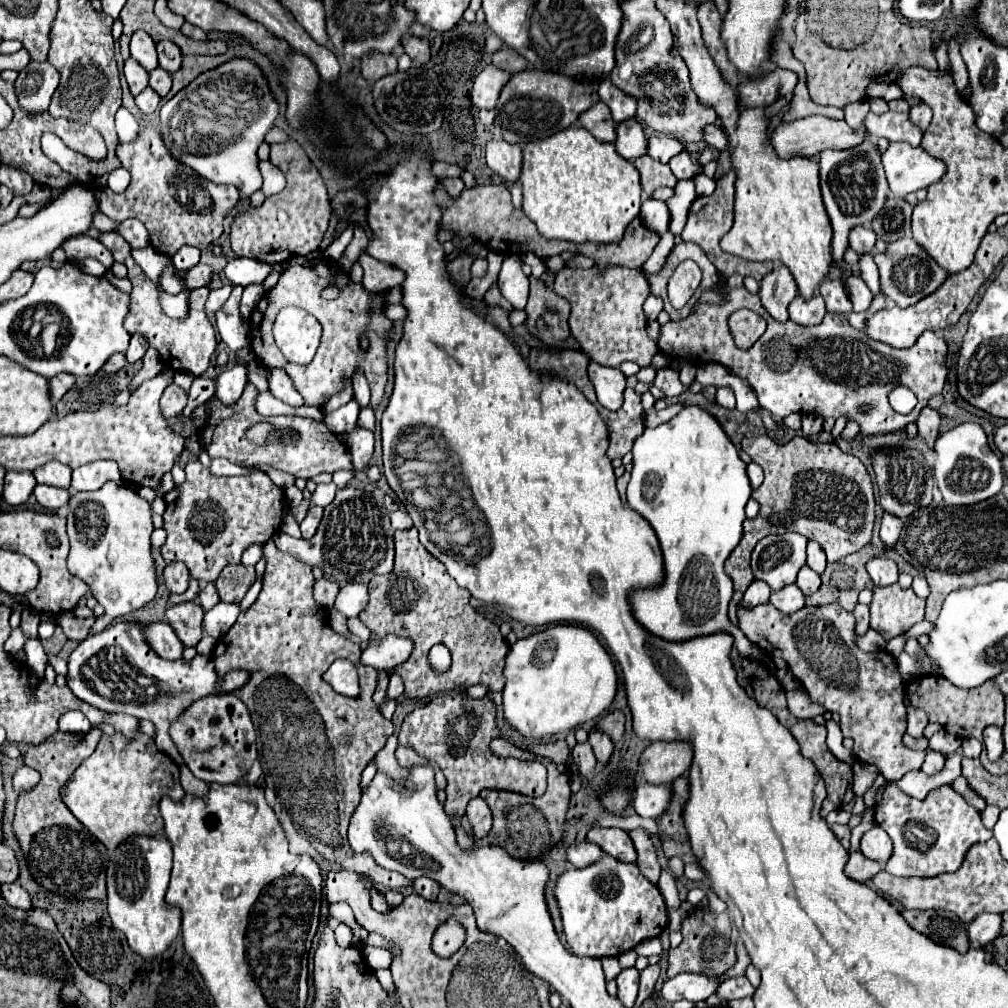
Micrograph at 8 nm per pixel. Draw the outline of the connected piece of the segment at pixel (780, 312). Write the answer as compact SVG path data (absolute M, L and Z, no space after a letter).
M776 266L768 276L764 276L758 294L768 314L778 322L786 322L788 304L798 296L798 286L786 266Z

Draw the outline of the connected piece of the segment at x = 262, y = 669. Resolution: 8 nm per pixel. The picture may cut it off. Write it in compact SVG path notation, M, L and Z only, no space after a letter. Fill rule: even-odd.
M272 540L264 546L264 558L268 564L266 564L262 592L258 594L256 602L248 610L240 612L236 624L218 640L212 652L216 670L222 676L234 668L246 668L252 674L250 682L234 694L250 710L252 724L258 734L258 746L260 746L258 760L264 772L274 780L276 798L280 798L282 810L290 814L294 828L302 836L308 836L310 840L316 840L336 850L338 864L344 870L354 870L356 874L368 876L376 884L382 884L392 890L412 888L412 882L408 878L404 878L398 872L380 870L378 864L370 858L370 854L356 854L354 850L350 850L346 842L350 814L358 806L358 798L360 798L360 774L368 766L368 762L376 756L376 752L384 748L386 740L394 734L394 724L384 716L380 716L380 712L372 702L378 672L360 664L360 654L362 654L360 644L354 644L352 640L336 634L330 628L328 612L322 606L318 606L312 598L312 586L314 586L312 568L290 554L282 554L272 544ZM336 658L350 658L356 664L360 674L358 698L342 696L334 692L328 682L322 680L322 674L330 668L330 664Z

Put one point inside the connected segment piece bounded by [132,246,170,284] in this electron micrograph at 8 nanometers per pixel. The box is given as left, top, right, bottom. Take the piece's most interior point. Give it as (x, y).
(152, 262)

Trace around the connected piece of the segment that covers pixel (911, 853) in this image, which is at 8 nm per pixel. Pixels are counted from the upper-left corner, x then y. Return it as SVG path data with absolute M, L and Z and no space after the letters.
M888 784L882 792L882 802L874 808L874 820L894 842L892 856L884 866L884 870L892 876L932 878L944 872L956 872L970 846L992 836L992 830L982 824L980 812L950 786L932 790L926 800L920 802L904 794L896 784Z

